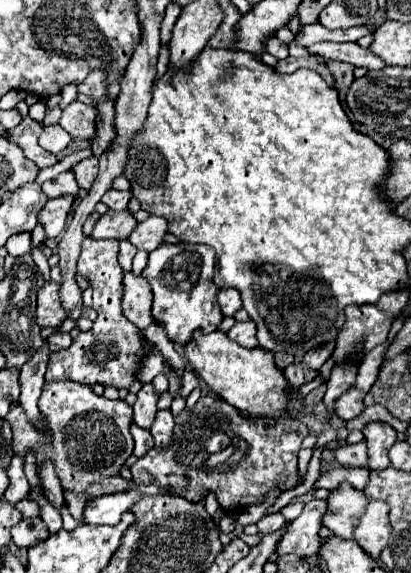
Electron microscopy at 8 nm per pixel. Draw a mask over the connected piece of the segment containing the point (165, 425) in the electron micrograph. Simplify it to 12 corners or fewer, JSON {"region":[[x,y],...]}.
{"region":[[159,410],[151,434],[155,446],[169,446],[173,436],[171,410]]}

